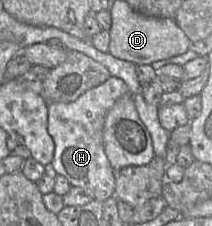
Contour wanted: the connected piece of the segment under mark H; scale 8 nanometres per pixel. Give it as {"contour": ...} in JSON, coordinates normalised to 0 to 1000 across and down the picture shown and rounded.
{"contour":[[[519,336],[491,367],[420,394],[344,451],[255,451],[226,465],[222,575],[259,646],[255,690],[236,730],[269,770],[302,779],[335,823],[406,836],[439,881],[476,894],[524,867],[542,867],[542,757],[519,730],[486,642],[495,522],[547,447],[604,412],[608,389],[575,350]]]}

